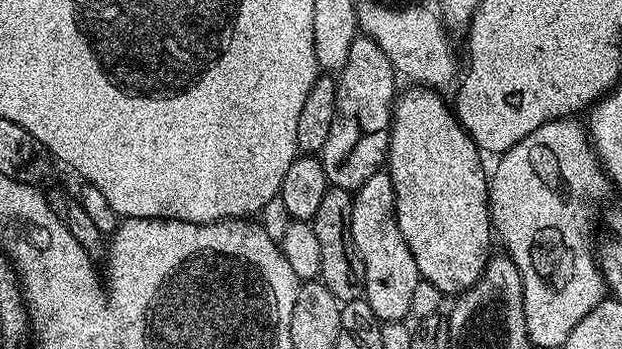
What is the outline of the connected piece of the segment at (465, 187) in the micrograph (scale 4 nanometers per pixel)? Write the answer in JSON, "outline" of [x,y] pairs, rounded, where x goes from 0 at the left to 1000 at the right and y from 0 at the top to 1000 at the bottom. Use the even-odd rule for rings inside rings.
{"outline":[[[675,244],[659,249],[659,261],[646,258],[637,275],[632,298],[632,352],[625,361],[622,487],[632,521],[632,539],[635,542],[635,610],[641,633],[641,668],[648,668],[648,691],[654,702],[654,713],[661,713],[661,736],[667,736],[667,759],[674,771],[677,797],[688,805],[693,817],[699,817],[699,828],[706,828],[711,848],[733,851],[743,834],[764,819],[770,805],[770,794],[777,782],[777,771],[783,759],[789,728],[786,693],[796,685],[796,662],[789,648],[789,619],[786,613],[786,513],[783,510],[783,479],[780,490],[778,473],[773,470],[773,453],[777,453],[775,436],[760,410],[760,395],[741,364],[741,350],[735,344],[730,309],[723,298],[720,307],[703,275],[707,269],[695,249]]]}

